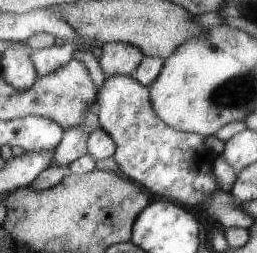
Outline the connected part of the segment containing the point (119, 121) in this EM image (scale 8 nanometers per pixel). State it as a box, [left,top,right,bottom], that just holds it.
[98,76,222,218]

